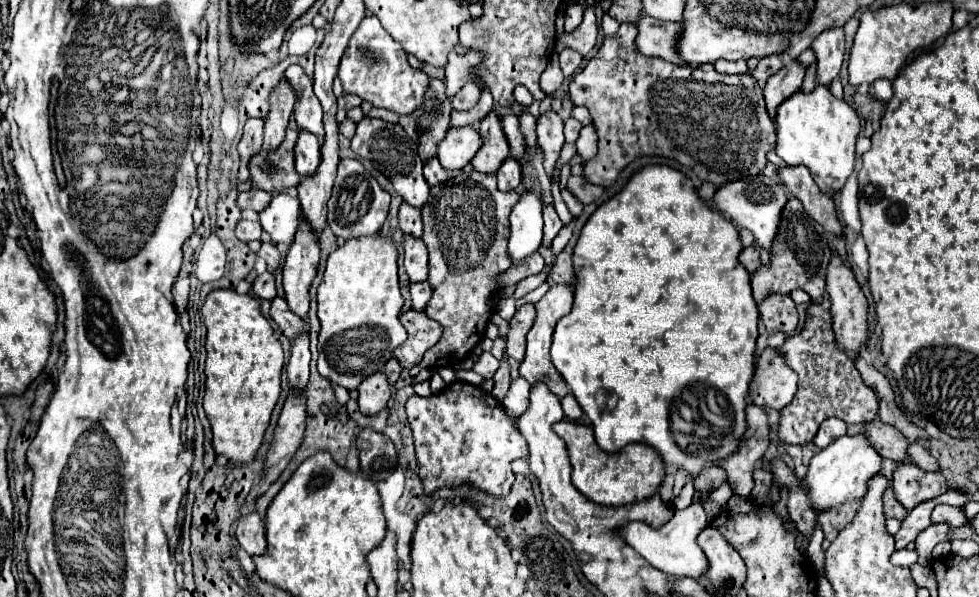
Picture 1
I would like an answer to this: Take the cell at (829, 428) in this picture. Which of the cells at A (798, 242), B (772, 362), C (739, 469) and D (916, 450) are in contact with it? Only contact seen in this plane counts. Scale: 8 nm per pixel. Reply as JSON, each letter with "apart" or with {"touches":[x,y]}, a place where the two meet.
{"A":"apart","B":"apart","C":"apart","D":"apart"}

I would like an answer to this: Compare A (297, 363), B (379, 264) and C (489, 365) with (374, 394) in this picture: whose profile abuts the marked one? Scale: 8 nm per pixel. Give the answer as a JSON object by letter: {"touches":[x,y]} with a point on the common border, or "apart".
{"A":"apart","B":{"touches":[368,377]},"C":"apart"}

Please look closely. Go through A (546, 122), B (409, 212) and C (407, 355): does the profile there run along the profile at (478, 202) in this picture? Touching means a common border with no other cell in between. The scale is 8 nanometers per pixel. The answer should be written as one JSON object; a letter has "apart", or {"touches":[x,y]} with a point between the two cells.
{"A":"apart","B":{"touches":[421,221]},"C":{"touches":[438,339]}}

